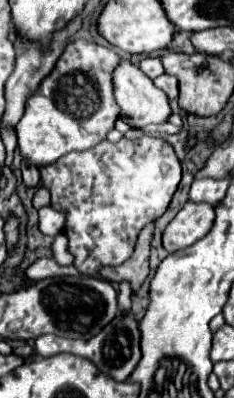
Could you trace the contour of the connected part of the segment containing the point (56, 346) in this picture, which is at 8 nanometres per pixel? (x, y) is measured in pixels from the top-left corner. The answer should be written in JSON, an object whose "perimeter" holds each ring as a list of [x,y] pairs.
{"perimeter":[[[118,312],[116,318],[104,326],[104,330],[100,330],[100,334],[96,334],[90,340],[68,340],[68,338],[60,338],[54,334],[46,334],[40,336],[36,340],[36,352],[38,356],[54,356],[60,352],[70,352],[76,356],[84,356],[88,360],[92,360],[104,374],[110,374],[114,380],[128,380],[132,370],[136,368],[136,362],[140,360],[140,330],[138,330],[138,320],[136,314],[130,312]]]}

